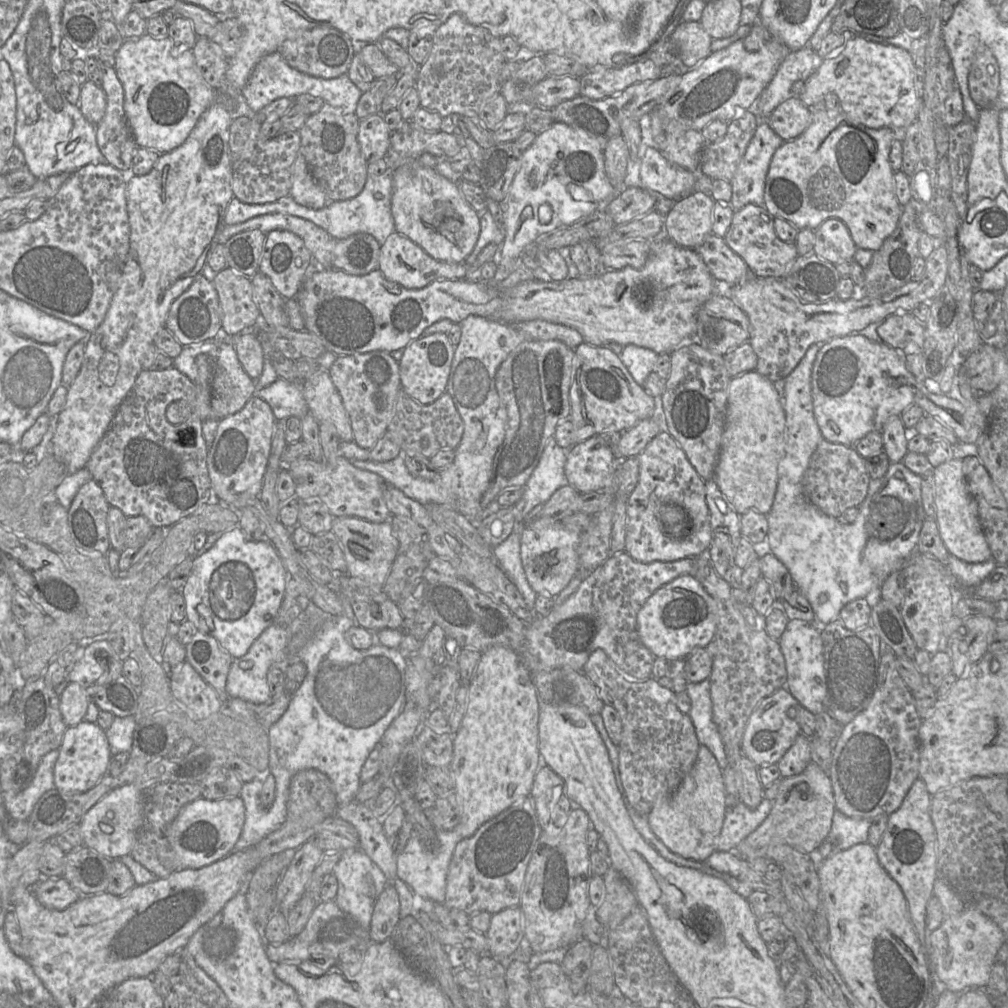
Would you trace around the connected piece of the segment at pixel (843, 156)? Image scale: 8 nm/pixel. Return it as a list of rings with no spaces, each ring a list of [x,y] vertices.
[[[824,103],[809,108],[812,118],[808,128],[797,138],[785,141],[772,157],[765,181],[764,207],[771,215],[790,222],[798,230],[815,230],[827,219],[839,219],[848,228],[857,248],[875,252],[894,232],[902,213],[903,207],[895,194],[889,154],[892,141],[905,139],[905,130],[870,129],[850,120],[844,112],[830,117]]]

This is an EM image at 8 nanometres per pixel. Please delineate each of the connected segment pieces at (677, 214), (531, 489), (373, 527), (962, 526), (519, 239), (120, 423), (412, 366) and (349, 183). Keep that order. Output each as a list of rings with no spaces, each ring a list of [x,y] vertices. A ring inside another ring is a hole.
[[[700,191],[675,201],[664,217],[668,238],[680,247],[697,249],[712,234],[714,204],[711,194]]]
[[[554,436],[550,437],[520,500],[514,505],[516,522],[523,522],[536,505],[544,504],[557,489],[568,484],[564,473],[566,458],[567,450],[557,445]]]
[[[334,517],[331,530],[342,546],[347,563],[346,573],[364,580],[372,588],[383,589],[399,547],[390,521],[374,523],[357,517]]]
[[[953,458],[933,469],[935,483],[935,520],[950,554],[969,562],[980,563],[992,558],[991,550],[978,517],[978,505],[963,473],[963,463]]]
[[[554,122],[550,127],[536,135],[534,142],[526,150],[522,152],[520,167],[513,179],[507,197],[500,202],[503,211],[503,223],[505,230],[504,242],[502,245],[501,254],[498,259],[498,267],[505,268],[508,271],[513,271],[520,263],[520,257],[525,249],[531,245],[535,245],[535,241],[543,234],[551,233],[553,230],[561,226],[569,226],[577,220],[592,214],[595,211],[605,211],[610,201],[618,194],[619,189],[614,187],[609,181],[605,172],[604,149],[595,140],[588,138],[585,135],[580,135],[577,131],[563,122]]]
[[[175,367],[142,369],[93,450],[86,468],[102,488],[110,506],[119,508],[126,517],[142,515],[154,528],[169,528],[201,506],[216,500],[207,468],[208,446],[202,432],[203,421],[192,415],[182,423],[171,424],[166,417],[167,407],[172,402],[183,400],[193,403],[195,398],[195,384]]]
[[[436,332],[412,340],[403,349],[402,358],[398,363],[401,389],[421,405],[437,400],[446,392],[454,351],[455,347],[445,333]]]
[[[324,103],[318,112],[307,117],[298,131],[300,153],[304,156],[314,181],[323,190],[329,202],[343,201],[355,197],[361,192],[366,182],[368,163],[363,158],[357,141],[359,120],[355,113],[346,113],[341,108]]]

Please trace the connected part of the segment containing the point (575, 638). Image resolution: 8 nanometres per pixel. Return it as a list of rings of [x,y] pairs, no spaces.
[[[626,551],[615,552],[600,565],[595,570],[593,570],[580,584],[578,589],[570,595],[564,603],[559,606],[554,606],[552,611],[547,616],[537,616],[533,622],[526,624],[526,635],[525,640],[522,644],[522,663],[529,671],[549,671],[556,668],[571,668],[574,671],[582,672],[582,669],[588,660],[590,654],[596,650],[603,650],[608,657],[615,663],[618,669],[631,680],[647,680],[651,678],[652,666],[655,656],[650,652],[650,650],[643,644],[637,625],[637,614],[641,607],[644,605],[646,600],[660,587],[671,582],[675,578],[681,575],[691,575],[695,576],[696,573],[696,561],[695,557],[688,557],[672,562],[662,562],[654,561],[650,563],[641,563],[634,560]]]

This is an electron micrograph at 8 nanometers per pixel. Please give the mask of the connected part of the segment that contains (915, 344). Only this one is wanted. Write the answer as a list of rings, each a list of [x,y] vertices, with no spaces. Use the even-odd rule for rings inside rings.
[[[911,312],[888,316],[877,325],[876,332],[892,348],[902,349],[906,354],[922,353],[925,326]]]

